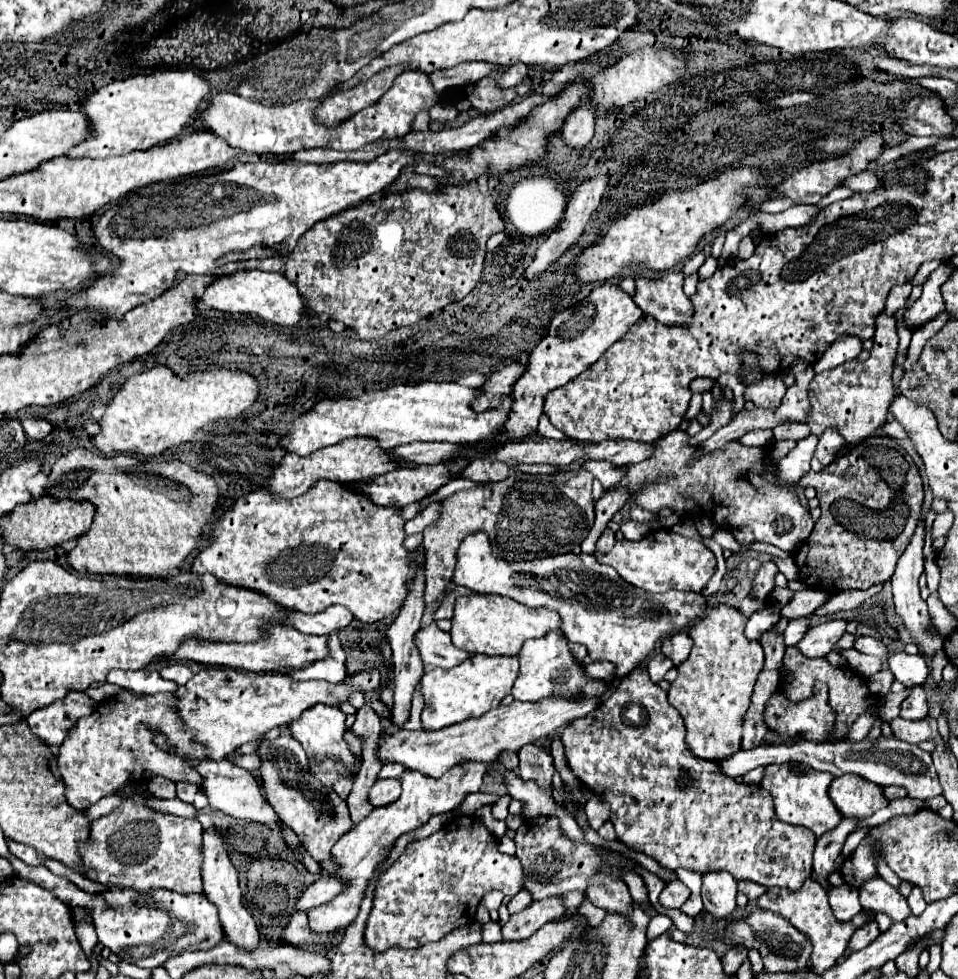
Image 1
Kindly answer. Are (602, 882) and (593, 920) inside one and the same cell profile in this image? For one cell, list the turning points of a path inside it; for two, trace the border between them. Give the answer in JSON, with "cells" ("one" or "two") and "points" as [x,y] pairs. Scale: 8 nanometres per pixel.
{"cells":"two","points":[[586,897],[589,901],[591,901],[591,903],[593,903],[593,905],[595,905],[595,907],[604,908],[608,912]]}

